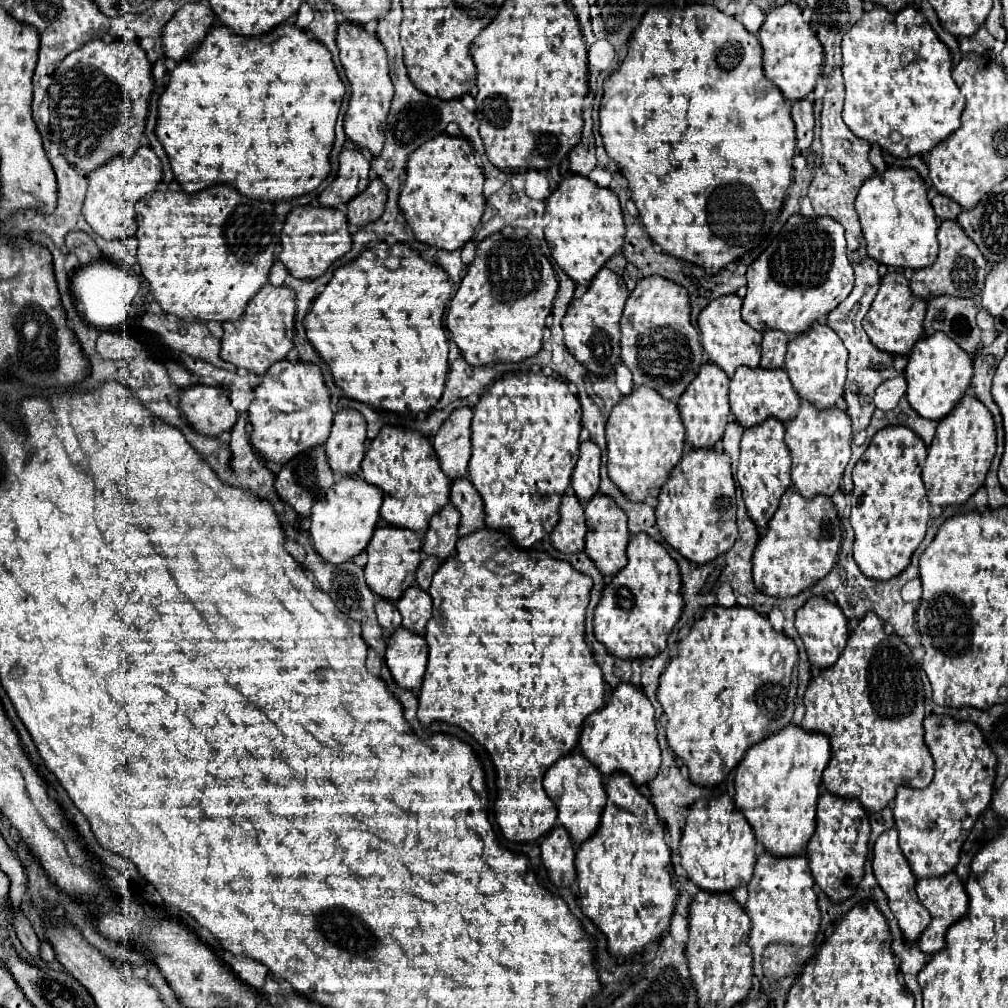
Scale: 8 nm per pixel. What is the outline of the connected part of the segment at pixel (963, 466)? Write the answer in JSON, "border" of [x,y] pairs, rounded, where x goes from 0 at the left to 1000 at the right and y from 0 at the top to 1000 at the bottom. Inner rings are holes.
{"border":[[[957,392],[951,402],[932,418],[928,436],[916,463],[916,479],[924,501],[939,503],[957,499],[975,479],[987,451],[987,420],[983,410],[967,394]]]}

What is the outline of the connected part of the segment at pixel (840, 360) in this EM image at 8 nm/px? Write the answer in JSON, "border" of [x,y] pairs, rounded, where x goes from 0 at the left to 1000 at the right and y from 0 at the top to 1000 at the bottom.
{"border":[[[809,320],[799,332],[793,332],[783,338],[779,368],[783,370],[783,376],[795,396],[807,400],[811,406],[828,404],[828,400],[836,392],[840,374],[838,342],[834,340],[834,336],[830,336],[830,330],[824,328],[820,322]]]}

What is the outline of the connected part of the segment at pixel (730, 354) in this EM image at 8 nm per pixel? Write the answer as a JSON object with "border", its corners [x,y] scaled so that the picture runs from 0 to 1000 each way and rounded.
{"border":[[[719,293],[709,297],[707,301],[703,301],[695,313],[693,313],[693,328],[695,328],[695,342],[703,354],[705,360],[709,360],[711,364],[715,364],[721,374],[725,376],[729,366],[733,362],[739,364],[751,364],[753,356],[755,356],[755,330],[749,328],[747,324],[743,324],[737,316],[735,316],[735,295],[731,293]]]}

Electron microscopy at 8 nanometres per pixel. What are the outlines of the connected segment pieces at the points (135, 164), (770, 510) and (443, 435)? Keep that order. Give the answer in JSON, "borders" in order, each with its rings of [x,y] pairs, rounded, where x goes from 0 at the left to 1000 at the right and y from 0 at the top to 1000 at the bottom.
{"borders":[[[[138,146],[132,158],[122,158],[114,156],[96,170],[88,172],[88,188],[84,193],[82,201],[82,215],[86,221],[92,225],[92,229],[110,239],[110,237],[126,237],[132,235],[136,229],[136,219],[134,219],[134,201],[142,197],[144,193],[152,191],[156,182],[162,176],[160,160],[154,154],[150,146]]],[[[761,416],[749,424],[739,426],[737,436],[735,436],[731,477],[737,487],[741,509],[755,525],[761,523],[763,515],[773,503],[775,491],[785,483],[785,453],[777,438],[777,432],[779,432],[777,420],[771,416]]],[[[465,404],[449,408],[430,434],[436,461],[447,477],[463,473],[463,461],[467,455],[467,414],[469,410]]]]}

